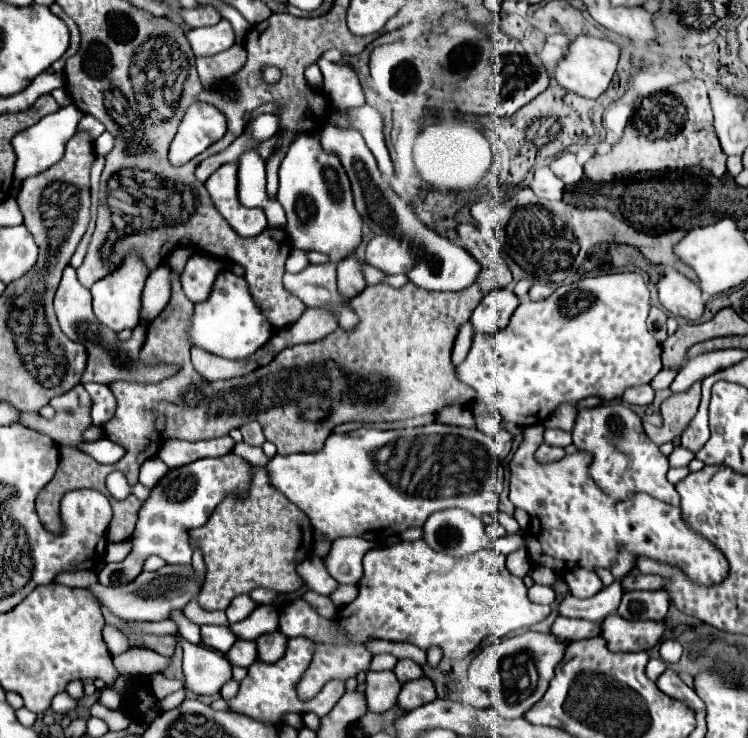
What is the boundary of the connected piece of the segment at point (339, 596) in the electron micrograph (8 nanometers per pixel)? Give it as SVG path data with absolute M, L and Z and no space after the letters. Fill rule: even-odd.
M340 585L337 590L330 595L333 603L338 606L344 606L352 602L358 595L358 586L355 585Z

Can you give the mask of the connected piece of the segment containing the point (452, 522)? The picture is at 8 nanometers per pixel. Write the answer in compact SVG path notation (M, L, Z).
M460 508L434 512L424 524L424 540L430 548L452 556L490 548L482 518L476 518Z

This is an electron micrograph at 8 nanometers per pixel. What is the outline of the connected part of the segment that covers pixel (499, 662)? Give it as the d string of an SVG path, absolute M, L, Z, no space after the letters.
M524 632L518 636L502 638L472 660L468 674L478 688L490 692L492 708L498 710L498 714L504 718L524 718L524 714L544 696L566 646L568 644L558 642L554 636L538 632Z

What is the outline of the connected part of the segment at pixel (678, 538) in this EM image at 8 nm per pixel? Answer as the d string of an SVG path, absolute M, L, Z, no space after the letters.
M538 424L522 430L522 442L508 464L508 468L510 468L508 498L516 508L522 508L530 514L530 526L524 536L526 550L528 550L532 566L550 568L556 574L556 582L550 586L556 594L568 592L564 574L576 566L586 568L586 570L606 568L612 572L612 576L616 580L622 580L624 576L630 574L632 568L636 568L636 560L640 556L656 560L658 564L680 568L682 574L690 582L700 584L700 586L714 586L714 584L720 584L720 580L726 580L728 562L722 556L722 552L716 546L712 546L710 540L706 540L700 532L694 532L686 524L682 512L676 510L676 506L654 500L652 496L638 494L638 492L634 492L634 496L626 496L626 500L616 502L612 496L606 496L606 492L602 492L598 486L594 486L594 480L590 476L590 464L592 464L590 452L578 450L578 452L564 456L562 460L550 462L550 464L542 464L542 462L534 460L534 452L543 443L544 429L542 424Z

